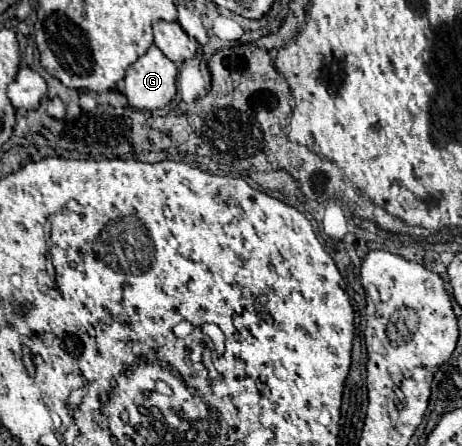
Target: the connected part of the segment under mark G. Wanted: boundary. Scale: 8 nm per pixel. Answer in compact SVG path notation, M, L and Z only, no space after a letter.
M151 45L149 51L127 69L123 95L135 109L161 109L175 97L177 73L177 65Z

